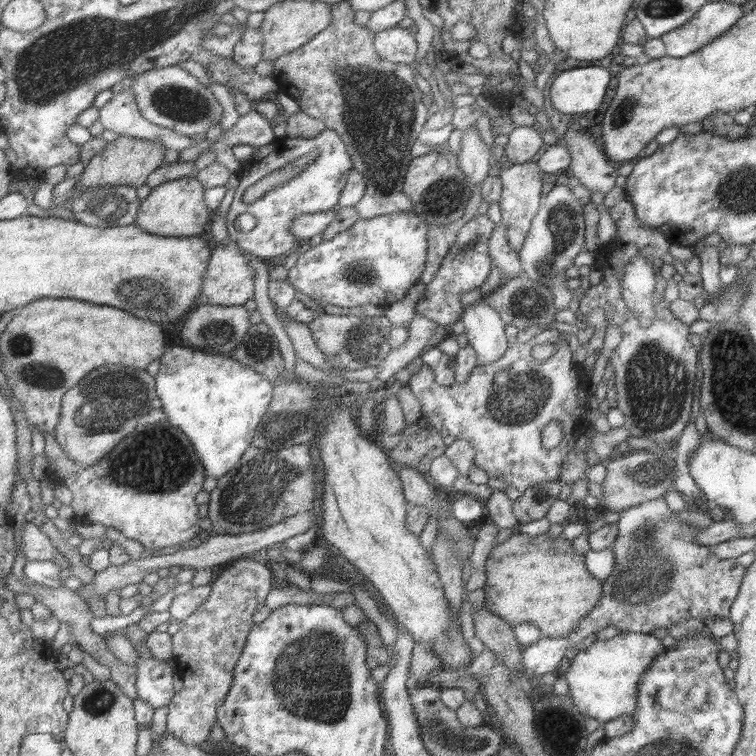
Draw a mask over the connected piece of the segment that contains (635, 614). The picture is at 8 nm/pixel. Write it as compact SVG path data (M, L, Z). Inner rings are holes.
M661 496L619 512L618 532L615 540L610 544L615 564L612 573L601 584L601 596L597 604L589 610L585 618L577 622L577 626L567 636L563 638L542 636L537 639L537 642L522 648L520 668L510 673L511 682L517 686L517 689L529 694L531 691L529 680L533 676L541 677L545 672L556 671L568 646L579 644L583 638L606 626L615 626L619 632L653 634L656 628L662 626L667 629L681 619L696 618L703 622L706 618L719 618L720 622L729 619L729 609L737 596L746 568L735 564L734 559L721 560L713 552L709 552L709 546L697 544L693 538L697 529L677 522L675 520L677 512L667 508Z

